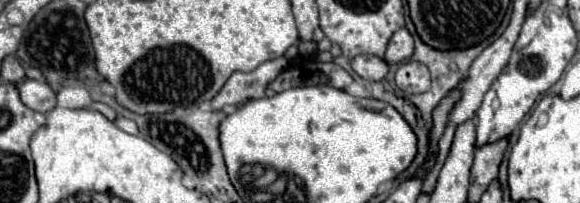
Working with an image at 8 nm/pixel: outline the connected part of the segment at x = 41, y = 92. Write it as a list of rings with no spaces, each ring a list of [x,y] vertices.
[[[23,80],[17,84],[21,100],[25,106],[29,106],[35,112],[49,112],[57,106],[57,96],[51,90],[51,86],[47,82],[39,82],[39,80]]]

